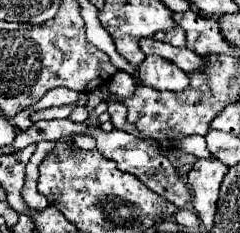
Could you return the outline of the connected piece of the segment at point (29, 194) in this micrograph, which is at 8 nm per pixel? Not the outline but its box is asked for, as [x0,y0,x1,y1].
[23,141,58,210]

